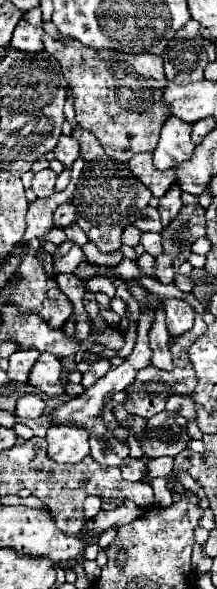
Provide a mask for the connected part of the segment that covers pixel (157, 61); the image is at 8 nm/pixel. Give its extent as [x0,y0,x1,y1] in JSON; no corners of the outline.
[43,33,169,163]

